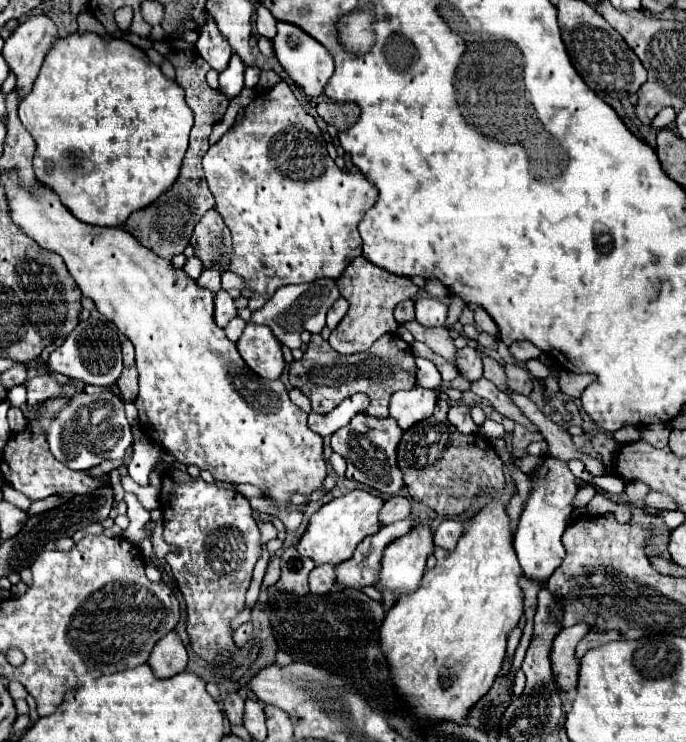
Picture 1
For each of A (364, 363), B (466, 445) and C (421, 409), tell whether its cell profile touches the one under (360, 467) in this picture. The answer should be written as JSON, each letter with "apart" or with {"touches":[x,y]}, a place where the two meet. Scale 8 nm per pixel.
{"A":{"touches":[375,417]},"B":{"touches":[396,459]},"C":{"touches":[396,422]}}

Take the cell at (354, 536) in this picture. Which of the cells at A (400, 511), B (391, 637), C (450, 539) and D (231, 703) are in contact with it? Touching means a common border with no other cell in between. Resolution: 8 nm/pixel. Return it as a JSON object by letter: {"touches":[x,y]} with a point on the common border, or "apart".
{"A":{"touches":[380,510]},"B":"apart","C":"apart","D":"apart"}

